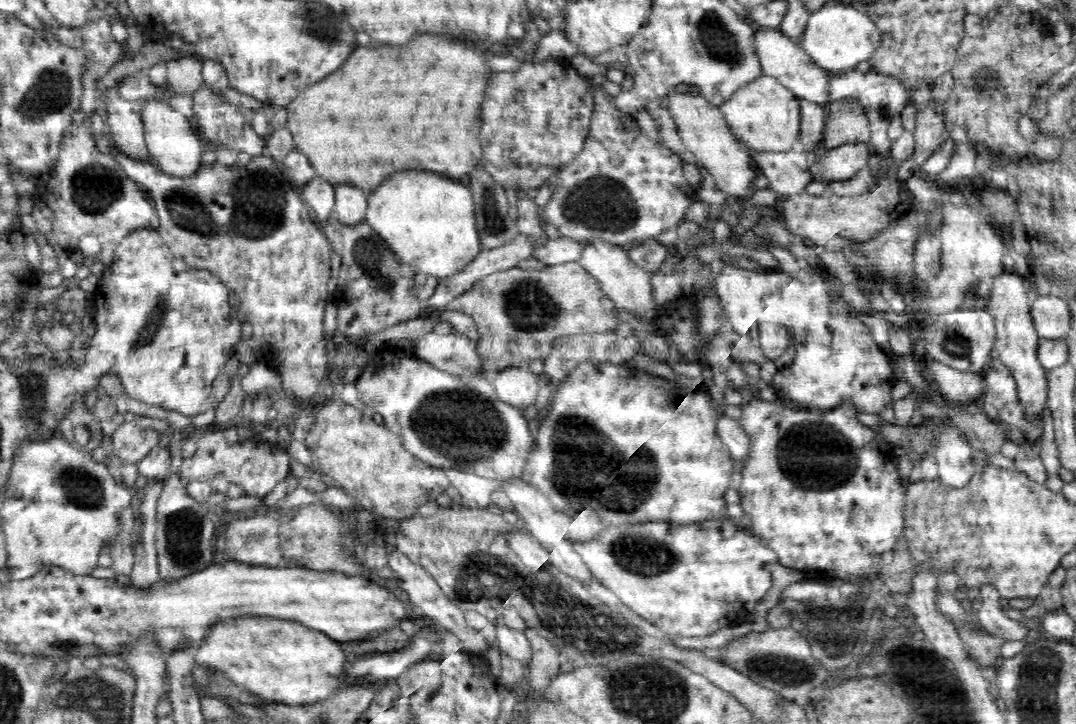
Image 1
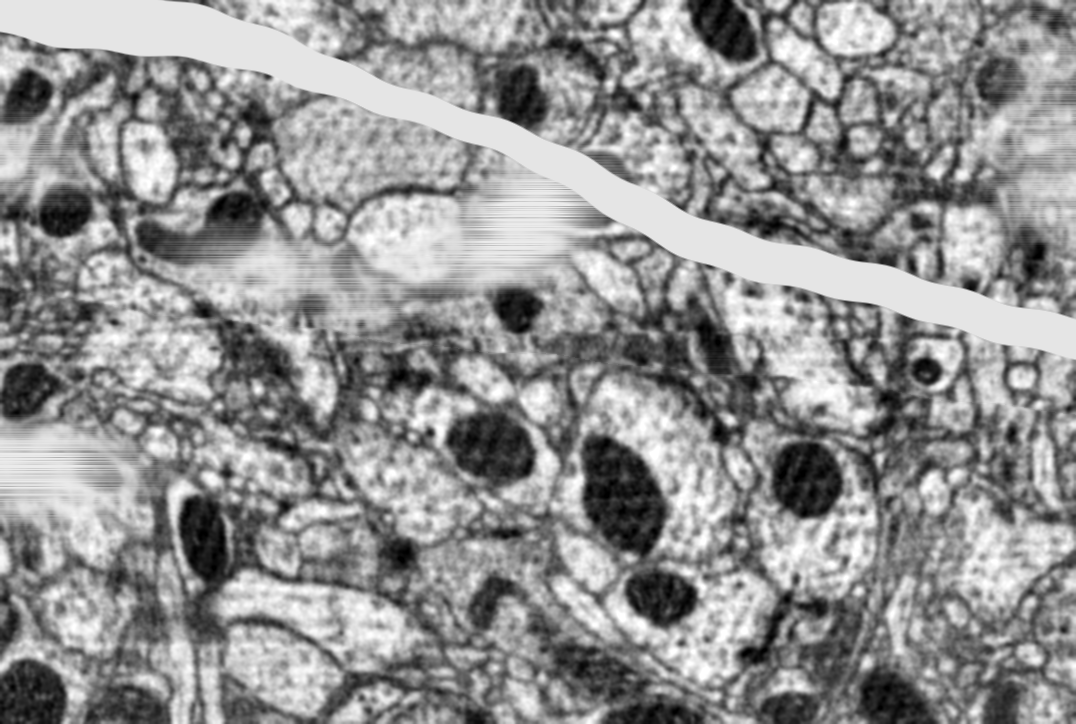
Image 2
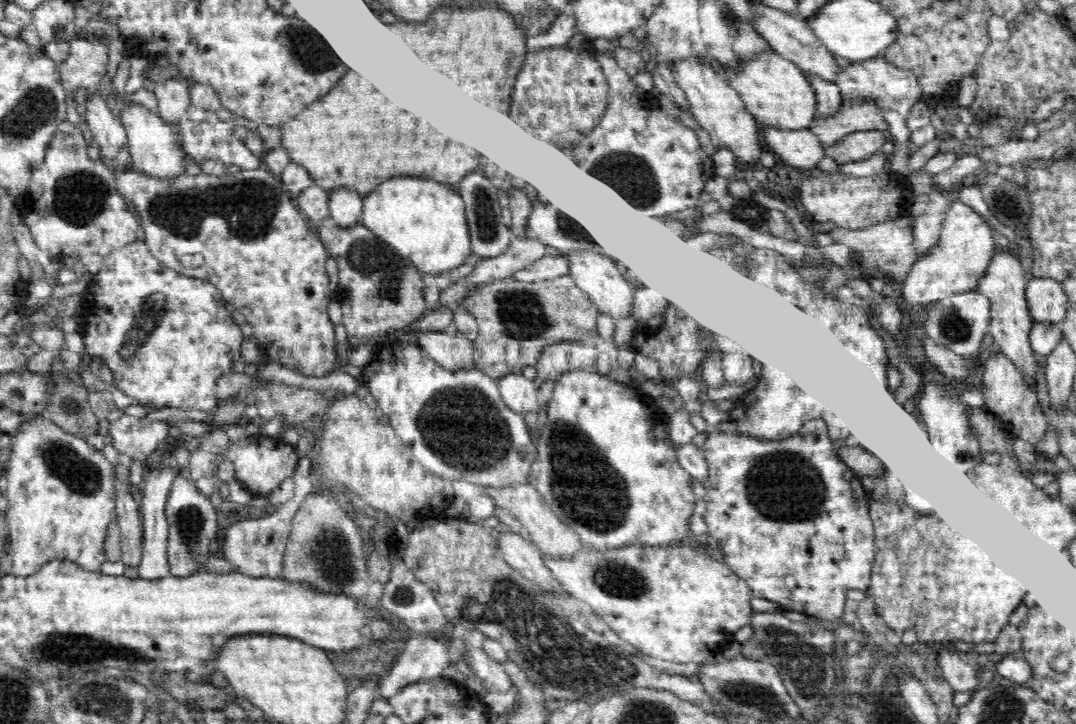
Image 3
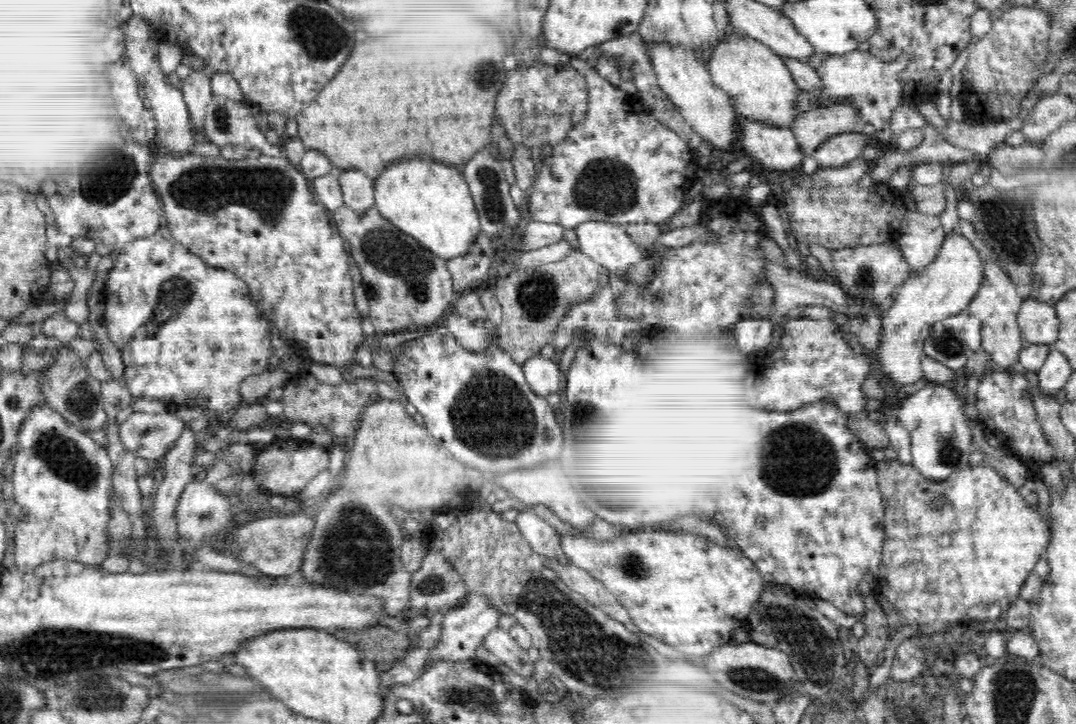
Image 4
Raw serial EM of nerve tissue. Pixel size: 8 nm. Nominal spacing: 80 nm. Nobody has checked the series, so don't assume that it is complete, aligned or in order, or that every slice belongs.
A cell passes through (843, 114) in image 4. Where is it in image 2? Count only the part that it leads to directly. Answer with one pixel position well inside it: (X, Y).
(860, 105)

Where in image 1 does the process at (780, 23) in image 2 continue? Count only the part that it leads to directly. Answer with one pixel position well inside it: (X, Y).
(779, 57)

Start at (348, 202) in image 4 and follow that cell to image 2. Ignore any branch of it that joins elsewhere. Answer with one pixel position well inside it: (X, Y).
(330, 224)

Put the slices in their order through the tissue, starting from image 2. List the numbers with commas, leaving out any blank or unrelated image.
2, 1, 3, 4

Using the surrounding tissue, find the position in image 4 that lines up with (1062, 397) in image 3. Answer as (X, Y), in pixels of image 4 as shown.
(1051, 404)

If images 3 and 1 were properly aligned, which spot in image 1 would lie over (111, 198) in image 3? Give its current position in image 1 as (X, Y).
(123, 187)

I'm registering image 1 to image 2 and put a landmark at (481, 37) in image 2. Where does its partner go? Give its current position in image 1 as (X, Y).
(474, 41)

